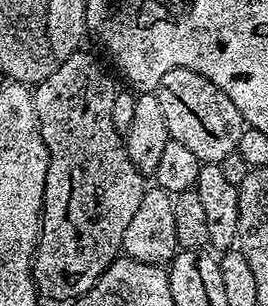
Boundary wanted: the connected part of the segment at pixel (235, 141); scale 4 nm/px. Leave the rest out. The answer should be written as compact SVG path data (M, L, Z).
M184 68L169 70L165 74L165 78L161 78L161 82L157 82L154 93L157 98L157 106L161 106L161 118L165 118L165 126L169 130L171 139L181 142L181 146L185 146L186 149L193 150L193 154L197 154L200 162L218 164L227 155L237 152L245 127L243 115L237 110L237 106L233 106L233 102L229 102L229 98L222 90L213 86L213 82L209 82L209 78L205 78L199 72Z

